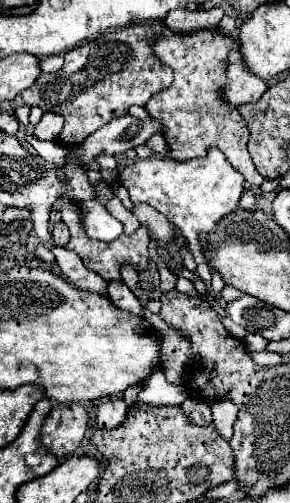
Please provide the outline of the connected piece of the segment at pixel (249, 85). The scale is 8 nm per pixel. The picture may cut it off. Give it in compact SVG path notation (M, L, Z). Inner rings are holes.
M238 60L228 66L228 80L224 88L224 96L228 98L230 104L240 106L246 102L254 102L266 92L268 82L260 76L256 76L244 60Z

